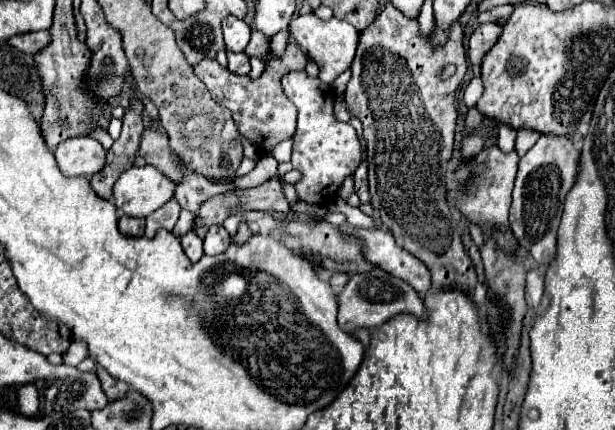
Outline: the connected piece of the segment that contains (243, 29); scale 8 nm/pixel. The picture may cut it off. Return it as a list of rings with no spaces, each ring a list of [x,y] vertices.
[[[228,16],[222,22],[222,32],[224,32],[224,42],[226,42],[228,50],[232,50],[232,52],[246,50],[248,42],[250,42],[250,26],[244,20]]]

